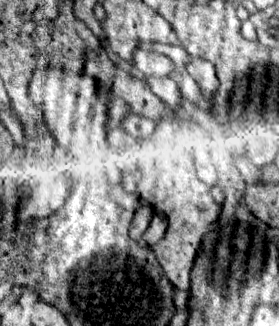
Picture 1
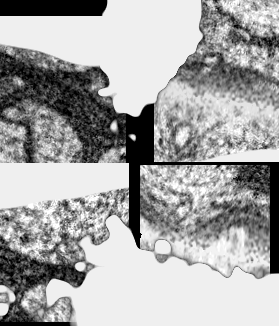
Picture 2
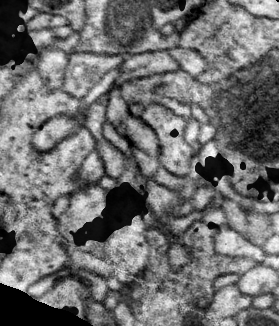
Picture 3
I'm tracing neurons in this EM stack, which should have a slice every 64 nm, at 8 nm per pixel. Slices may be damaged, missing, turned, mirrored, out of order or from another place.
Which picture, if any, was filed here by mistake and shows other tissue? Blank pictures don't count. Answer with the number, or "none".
2

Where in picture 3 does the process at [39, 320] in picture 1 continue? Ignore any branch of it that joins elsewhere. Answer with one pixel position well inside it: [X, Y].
[261, 280]

